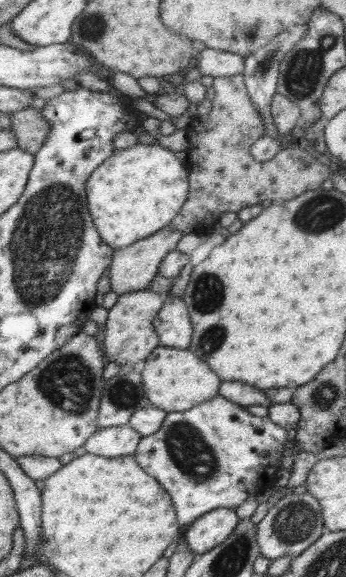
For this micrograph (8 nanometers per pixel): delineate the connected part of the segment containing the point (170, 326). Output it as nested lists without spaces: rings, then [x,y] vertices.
[[[171,293],[164,298],[163,307],[154,320],[154,328],[158,335],[159,344],[178,349],[188,349],[193,337],[192,320],[187,306],[182,298],[172,297]]]

